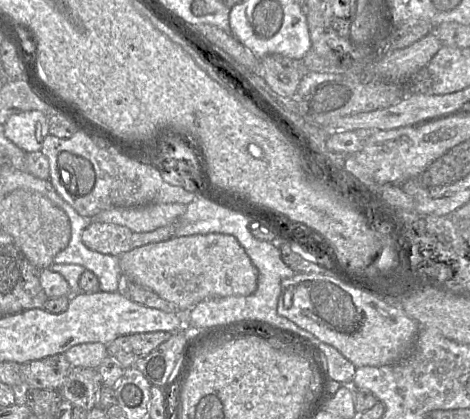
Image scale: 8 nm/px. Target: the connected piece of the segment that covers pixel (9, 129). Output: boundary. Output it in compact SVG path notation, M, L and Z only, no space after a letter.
M38 110L25 111L11 115L4 126L5 137L26 153L40 151L43 141L49 135L48 117Z

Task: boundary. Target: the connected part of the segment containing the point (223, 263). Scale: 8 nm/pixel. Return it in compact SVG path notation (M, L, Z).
M205 234L176 237L168 241L147 244L123 253L119 266L126 280L156 293L174 304L180 312L189 312L206 298L248 296L257 289L258 271L237 239L225 234Z

